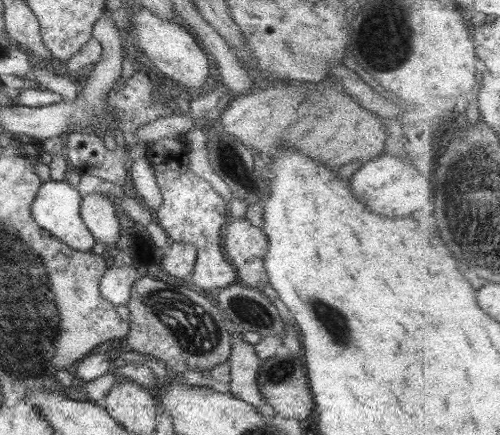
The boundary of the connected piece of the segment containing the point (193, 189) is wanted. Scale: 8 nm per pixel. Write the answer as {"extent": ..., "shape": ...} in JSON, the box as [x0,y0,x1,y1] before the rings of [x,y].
{"extent":[144,136,236,293],"shape":[[[181,136],[157,139],[145,143],[144,157],[149,160],[161,194],[161,205],[154,211],[155,222],[166,233],[169,241],[190,243],[196,249],[192,267],[192,285],[201,287],[205,293],[215,287],[225,287],[234,283],[236,273],[231,263],[223,259],[219,247],[219,231],[225,223],[228,204],[219,196],[209,182],[199,178],[187,168],[187,148]]]}

